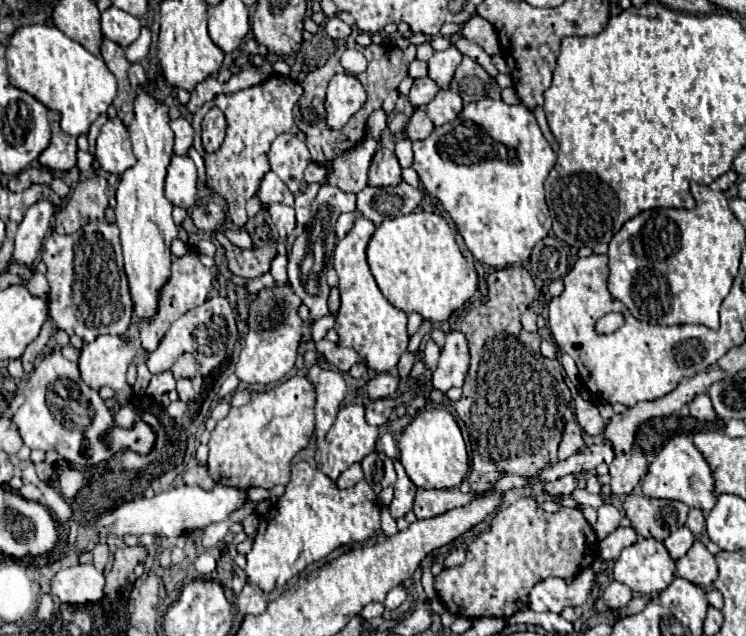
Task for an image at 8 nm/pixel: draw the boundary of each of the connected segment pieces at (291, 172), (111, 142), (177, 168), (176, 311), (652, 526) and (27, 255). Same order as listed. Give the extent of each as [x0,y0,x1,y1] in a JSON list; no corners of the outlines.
[[268,134,310,192],[94,118,136,174],[166,154,196,210],[138,244,212,352],[622,494,690,542],[12,200,58,266]]

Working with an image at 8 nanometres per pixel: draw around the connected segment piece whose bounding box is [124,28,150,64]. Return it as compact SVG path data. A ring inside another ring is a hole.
M142 30L142 34L140 34L140 38L136 40L136 42L132 42L124 52L126 52L126 60L130 62L130 64L136 64L136 62L140 62L146 54L148 54L148 48L150 48L150 30Z

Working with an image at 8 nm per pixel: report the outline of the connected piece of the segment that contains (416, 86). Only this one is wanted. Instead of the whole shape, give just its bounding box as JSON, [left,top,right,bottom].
[408,76,440,108]

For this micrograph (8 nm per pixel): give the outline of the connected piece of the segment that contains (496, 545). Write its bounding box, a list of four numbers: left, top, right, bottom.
[434,498,598,620]

